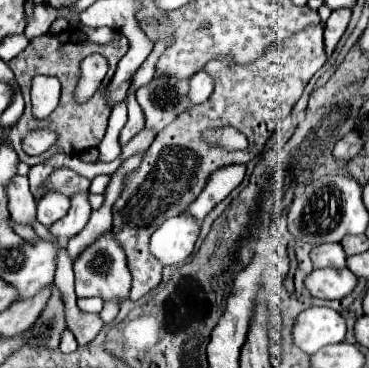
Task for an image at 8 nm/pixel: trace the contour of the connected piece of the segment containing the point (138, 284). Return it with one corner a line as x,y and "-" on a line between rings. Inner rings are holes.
313,25
313,29
305,29
305,33
285,41
281,49
273,45
273,49
267,49
267,53
253,65
229,65
225,59
209,61
209,65
205,65
207,75
215,83
211,97
205,103
187,109
177,121
157,133
155,141
145,151
139,169
125,177
121,197
113,205
113,233
127,253
129,271
133,275
129,299
135,301
161,283
161,263
149,259
147,249
153,231
165,219
183,213
201,193
207,177
215,169
233,163
249,163
257,157
277,129
277,109
287,107
287,111
291,111
309,79
325,65
325,61
323,25
-
225,125
241,131
247,137
249,147
243,151
227,151
203,141
203,131

